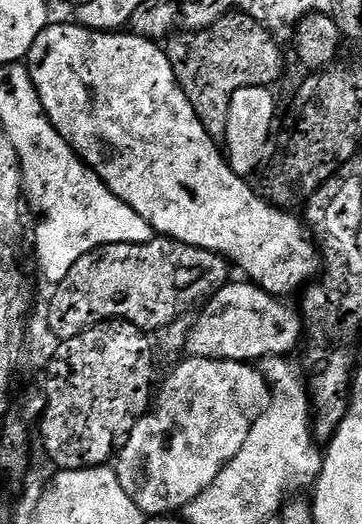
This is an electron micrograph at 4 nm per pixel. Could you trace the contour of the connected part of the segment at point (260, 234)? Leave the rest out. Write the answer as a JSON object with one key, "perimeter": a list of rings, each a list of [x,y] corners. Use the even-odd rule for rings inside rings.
{"perimeter":[[[50,23],[46,29],[40,31],[40,35],[36,36],[36,41],[32,43],[28,56],[28,68],[32,83],[40,95],[40,103],[44,107],[47,119],[54,125],[54,130],[70,144],[77,157],[90,169],[93,169],[94,174],[123,203],[132,207],[132,211],[136,211],[136,215],[140,215],[150,224],[155,234],[171,237],[174,241],[191,245],[197,249],[207,249],[213,253],[219,253],[230,262],[235,270],[243,269],[247,273],[245,276],[253,284],[260,286],[265,293],[271,293],[272,296],[279,299],[289,298],[289,293],[296,292],[295,294],[297,294],[299,290],[311,284],[319,276],[323,266],[320,250],[313,236],[308,232],[303,218],[301,216],[299,216],[300,218],[293,217],[295,215],[293,212],[275,207],[261,192],[254,193],[253,187],[250,186],[251,182],[247,178],[236,175],[236,171],[232,171],[230,162],[224,156],[219,142],[210,136],[204,123],[200,123],[192,103],[188,103],[188,95],[184,95],[184,91],[172,71],[172,63],[168,59],[166,50],[157,40],[140,37],[133,31],[98,32],[86,29],[79,23],[72,23],[72,25]]]}

